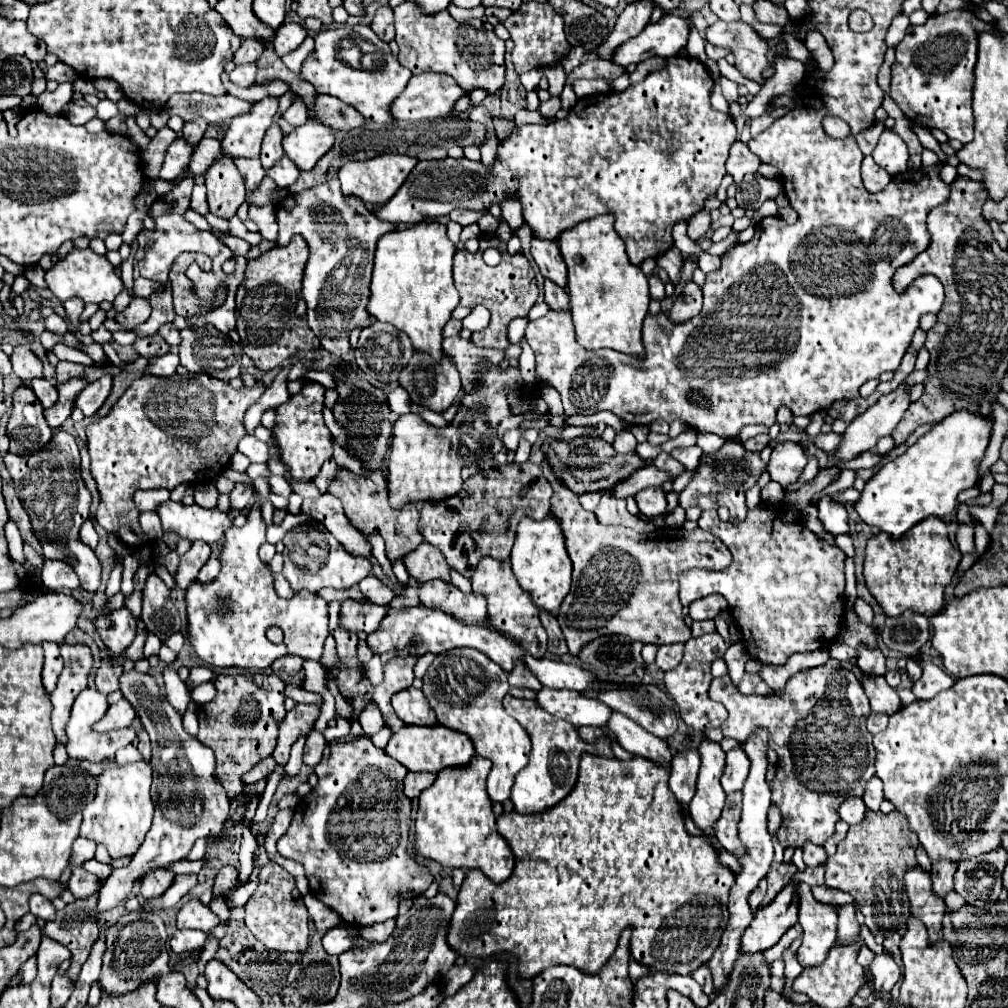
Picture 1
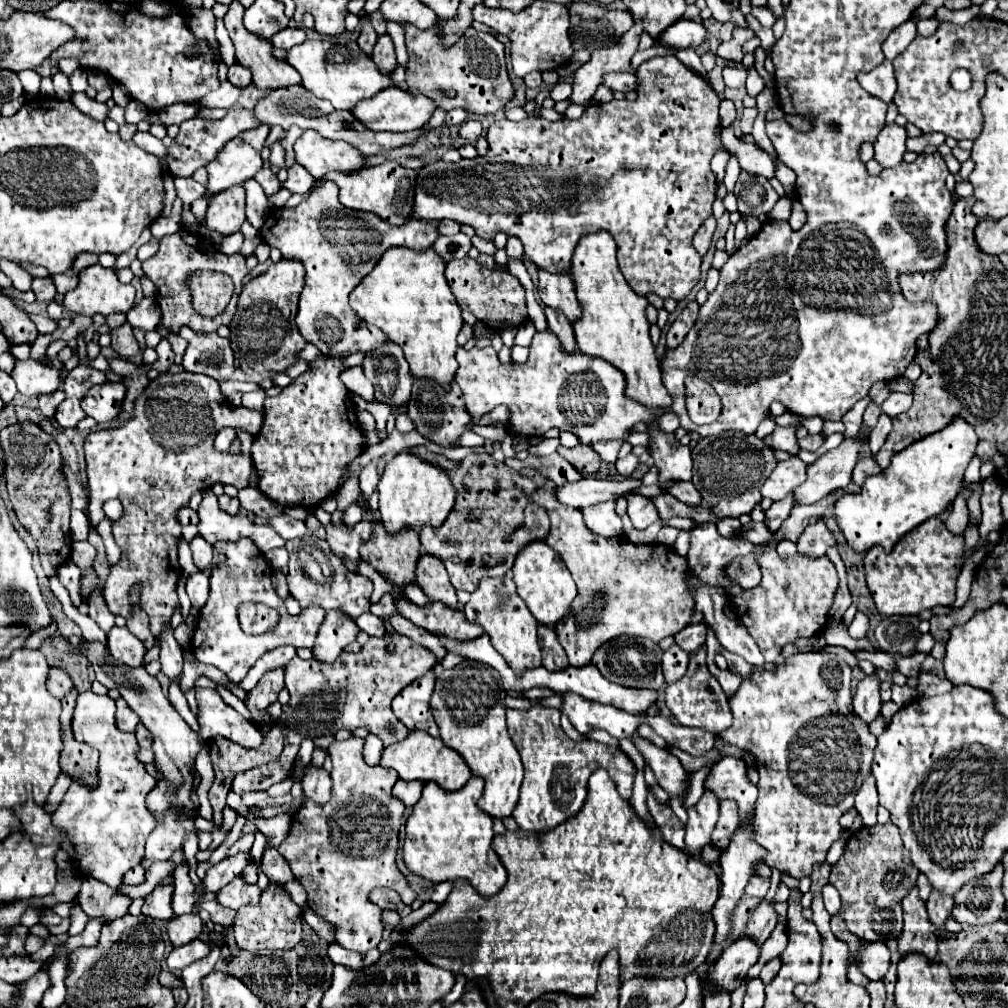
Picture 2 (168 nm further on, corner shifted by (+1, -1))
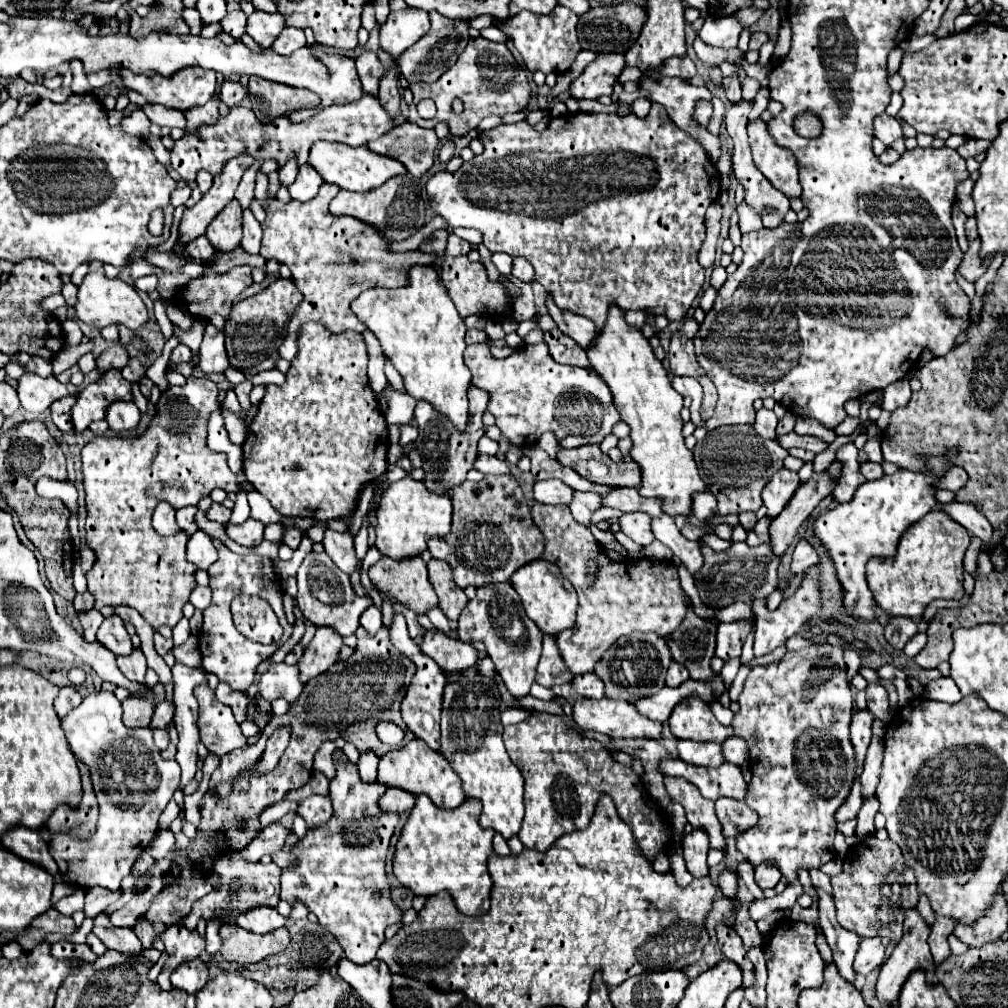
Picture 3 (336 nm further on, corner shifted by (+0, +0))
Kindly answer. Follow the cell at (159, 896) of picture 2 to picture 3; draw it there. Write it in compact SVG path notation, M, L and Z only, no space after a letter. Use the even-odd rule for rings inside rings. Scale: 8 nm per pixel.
M138 917L138 921L136 921L138 925L134 927L134 931L136 931L136 935L138 935L138 939L142 941L142 945L144 947L152 947L152 937L154 935L160 935L164 929L166 929L166 925L162 925L162 923L152 923L152 921L148 921L146 917Z

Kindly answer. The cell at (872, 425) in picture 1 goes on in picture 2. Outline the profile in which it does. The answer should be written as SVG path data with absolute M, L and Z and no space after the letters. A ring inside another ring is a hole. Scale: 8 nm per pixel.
M861 432L859 436L857 440L843 440L835 450L829 450L807 468L807 480L793 492L795 504L813 504L851 482L857 454L863 448L863 438L869 438L869 432Z

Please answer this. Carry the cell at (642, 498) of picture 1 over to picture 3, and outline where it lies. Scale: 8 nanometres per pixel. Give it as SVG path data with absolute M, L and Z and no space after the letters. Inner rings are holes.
M626 513L620 519L620 529L638 545L646 547L654 541L654 533L652 533L652 517L648 513Z

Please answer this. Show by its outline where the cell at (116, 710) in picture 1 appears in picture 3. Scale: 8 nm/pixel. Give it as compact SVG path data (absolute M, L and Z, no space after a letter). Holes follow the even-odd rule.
M128 697L126 701L122 701L122 709L124 709L124 715L122 715L124 725L134 729L134 727L148 727L154 707L148 701Z

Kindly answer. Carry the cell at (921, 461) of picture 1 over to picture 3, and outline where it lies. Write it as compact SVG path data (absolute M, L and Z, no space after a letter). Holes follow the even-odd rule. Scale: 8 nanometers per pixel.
M958 447L948 449L942 457L928 457L928 471L916 473L908 469L898 469L894 475L884 475L876 481L866 481L860 485L848 503L840 503L834 509L822 513L814 521L814 533L816 537L828 547L838 579L844 587L844 605L848 609L854 609L858 619L874 619L876 617L876 605L874 597L868 589L864 567L870 557L882 555L892 557L896 553L896 545L902 537L902 533L916 521L920 521L926 513L930 513L938 501L938 481L946 477L946 473L954 467L952 457L958 455Z

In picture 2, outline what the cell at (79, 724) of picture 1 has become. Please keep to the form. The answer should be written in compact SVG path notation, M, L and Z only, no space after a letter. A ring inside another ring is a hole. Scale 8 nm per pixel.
M83 692L77 696L75 712L73 712L73 734L77 742L85 742L89 746L95 746L99 750L99 786L87 788L87 786L75 786L71 784L69 792L65 794L61 806L53 814L53 826L57 830L63 830L65 838L61 838L61 850L67 852L73 868L85 876L85 878L97 878L99 882L105 882L107 886L117 888L123 882L123 874L141 864L143 852L145 852L145 840L155 828L155 818L149 812L145 798L153 786L157 786L157 780L147 774L145 764L137 760L137 738L135 733L121 732L115 726L115 700L109 696L99 696L89 692Z

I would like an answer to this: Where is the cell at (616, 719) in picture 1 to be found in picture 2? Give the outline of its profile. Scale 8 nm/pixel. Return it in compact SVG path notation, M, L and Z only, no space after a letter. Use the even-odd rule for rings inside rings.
M637 734L631 740L637 746L637 750L643 754L643 758L649 762L659 786L669 794L669 798L683 798L687 790L687 774L679 758L675 758L663 748L657 748L649 740L639 738Z

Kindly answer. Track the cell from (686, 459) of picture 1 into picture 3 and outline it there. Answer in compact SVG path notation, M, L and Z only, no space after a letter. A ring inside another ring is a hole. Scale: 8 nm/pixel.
M618 305L608 307L608 319L586 353L592 369L610 385L614 405L622 419L630 425L630 439L634 443L630 457L642 467L640 495L662 497L664 511L670 517L676 517L678 513L688 515L692 493L706 491L706 483L702 483L698 475L692 451L684 445L684 423L680 419L682 395L672 389L662 361L656 359L640 329L626 321L626 311Z

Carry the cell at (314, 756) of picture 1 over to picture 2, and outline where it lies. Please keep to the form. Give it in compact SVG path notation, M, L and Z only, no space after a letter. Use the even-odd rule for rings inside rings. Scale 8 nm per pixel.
M309 768L301 786L303 786L305 798L313 800L319 806L329 802L331 798L331 778L323 768Z

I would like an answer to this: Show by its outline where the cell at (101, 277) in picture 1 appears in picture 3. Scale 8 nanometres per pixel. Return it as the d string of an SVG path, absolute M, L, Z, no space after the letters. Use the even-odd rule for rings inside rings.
M92 271L84 277L82 285L78 287L78 301L74 305L74 311L76 311L76 319L96 329L102 329L112 323L122 323L128 329L138 329L148 319L148 311L136 289L124 283L122 279L108 279L102 271Z

